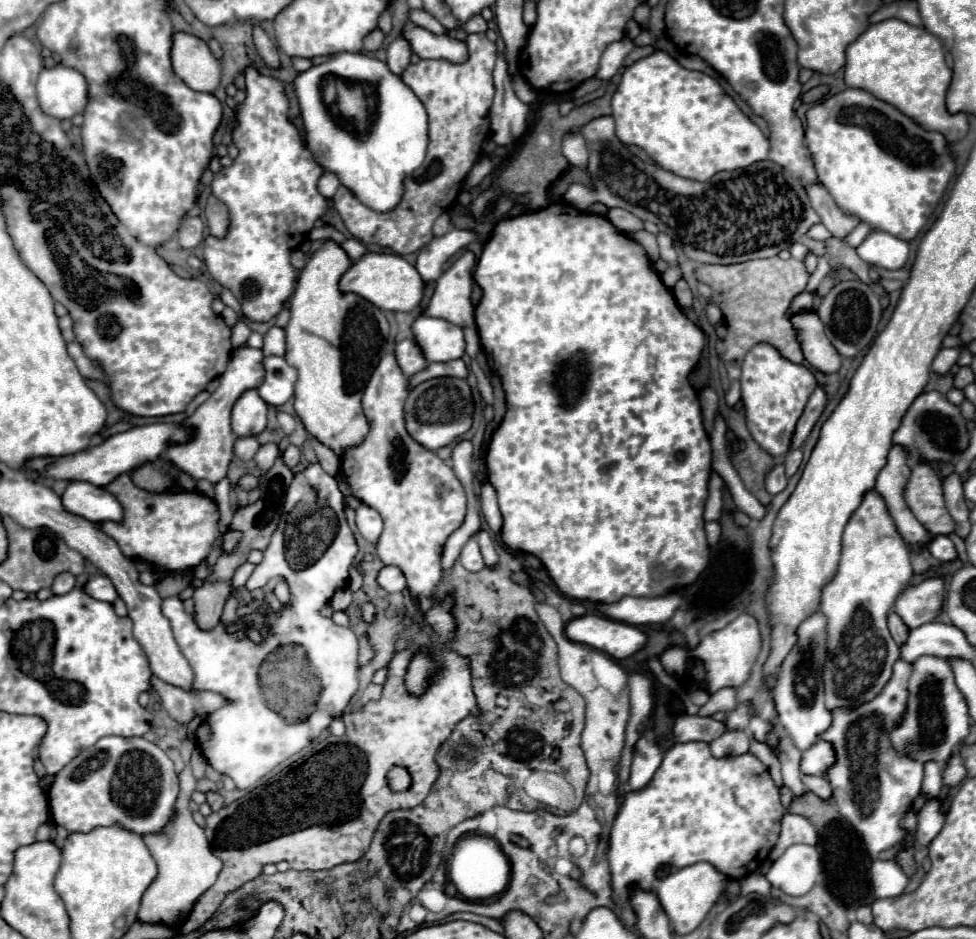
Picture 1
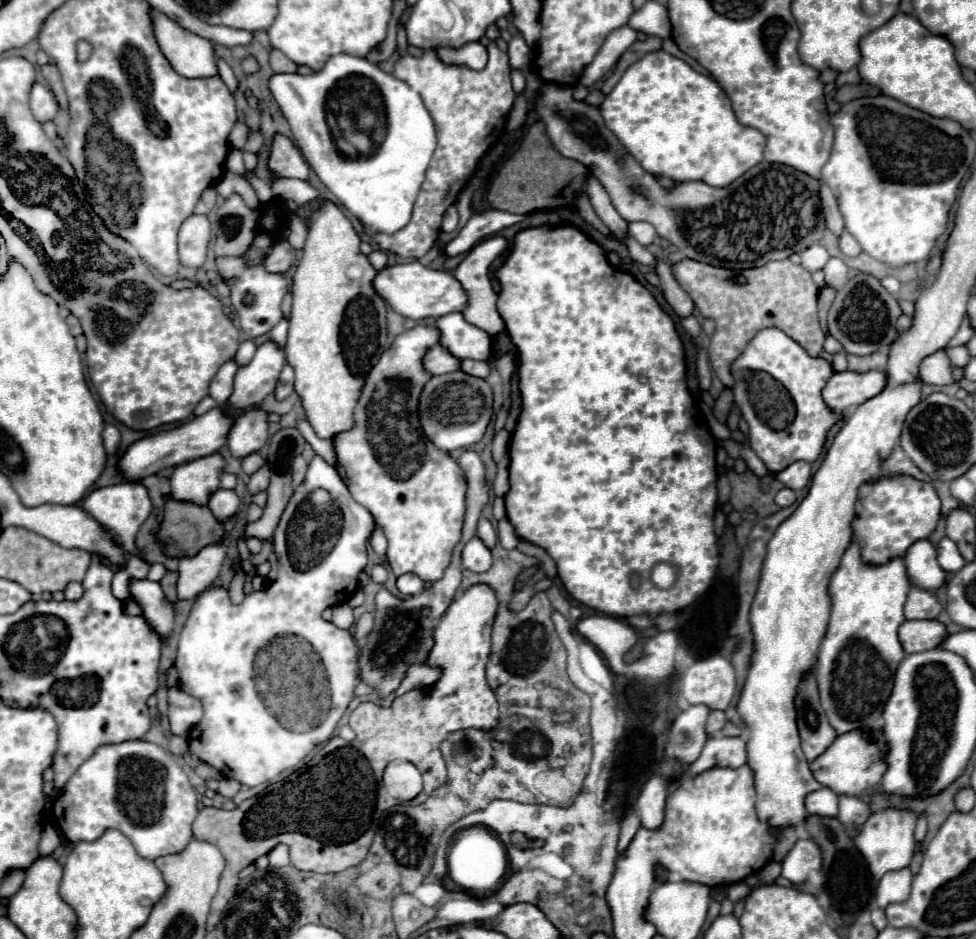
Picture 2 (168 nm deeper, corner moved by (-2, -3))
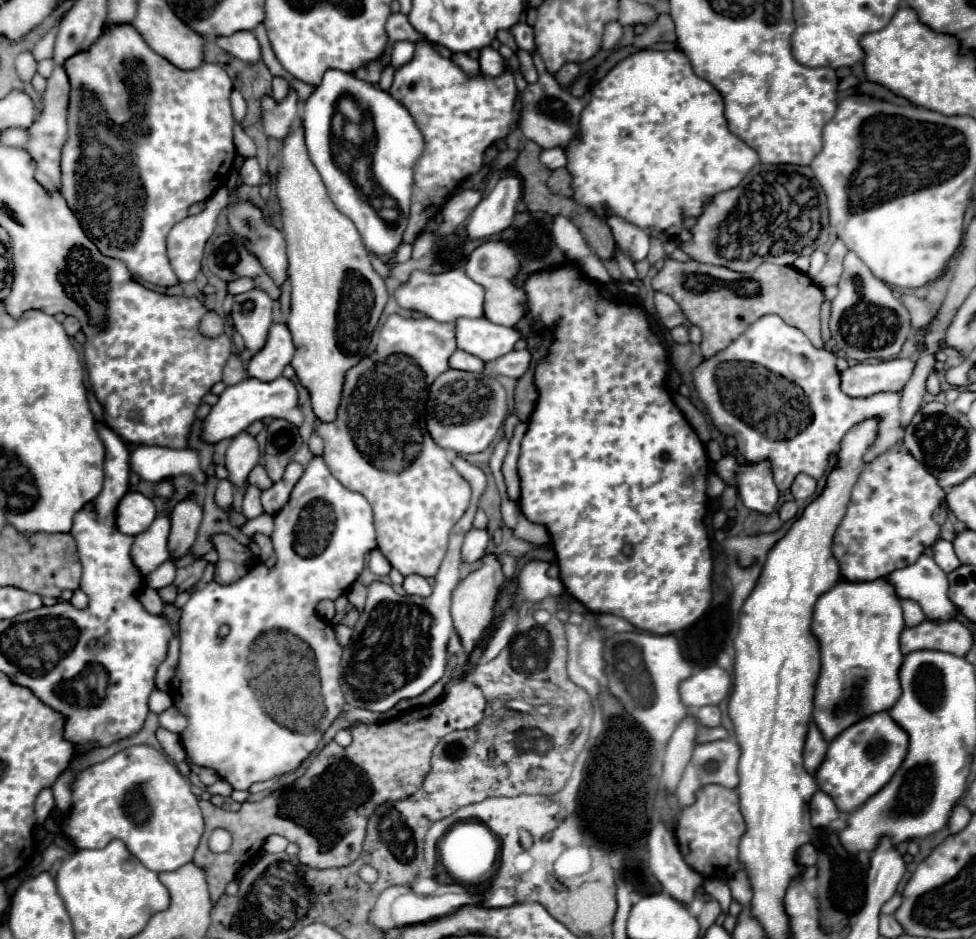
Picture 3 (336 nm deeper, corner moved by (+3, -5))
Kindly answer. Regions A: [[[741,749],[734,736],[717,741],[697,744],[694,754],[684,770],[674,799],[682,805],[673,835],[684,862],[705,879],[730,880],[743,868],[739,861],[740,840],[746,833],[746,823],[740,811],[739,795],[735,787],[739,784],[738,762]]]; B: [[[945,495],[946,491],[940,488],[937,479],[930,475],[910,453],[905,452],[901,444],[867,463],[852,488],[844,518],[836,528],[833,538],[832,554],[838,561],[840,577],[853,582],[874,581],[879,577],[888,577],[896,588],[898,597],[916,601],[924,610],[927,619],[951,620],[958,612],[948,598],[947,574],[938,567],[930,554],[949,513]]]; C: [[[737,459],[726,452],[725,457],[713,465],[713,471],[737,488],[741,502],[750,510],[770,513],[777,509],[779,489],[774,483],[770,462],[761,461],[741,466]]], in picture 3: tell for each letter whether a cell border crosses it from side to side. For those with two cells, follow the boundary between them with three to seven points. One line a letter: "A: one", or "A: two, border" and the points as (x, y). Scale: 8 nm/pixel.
A: two, border (734, 788), (714, 782), (703, 784), (694, 794), (694, 799), (682, 807)
B: two, border (929, 552), (922, 553), (906, 566), (895, 568), (886, 576)
C: one

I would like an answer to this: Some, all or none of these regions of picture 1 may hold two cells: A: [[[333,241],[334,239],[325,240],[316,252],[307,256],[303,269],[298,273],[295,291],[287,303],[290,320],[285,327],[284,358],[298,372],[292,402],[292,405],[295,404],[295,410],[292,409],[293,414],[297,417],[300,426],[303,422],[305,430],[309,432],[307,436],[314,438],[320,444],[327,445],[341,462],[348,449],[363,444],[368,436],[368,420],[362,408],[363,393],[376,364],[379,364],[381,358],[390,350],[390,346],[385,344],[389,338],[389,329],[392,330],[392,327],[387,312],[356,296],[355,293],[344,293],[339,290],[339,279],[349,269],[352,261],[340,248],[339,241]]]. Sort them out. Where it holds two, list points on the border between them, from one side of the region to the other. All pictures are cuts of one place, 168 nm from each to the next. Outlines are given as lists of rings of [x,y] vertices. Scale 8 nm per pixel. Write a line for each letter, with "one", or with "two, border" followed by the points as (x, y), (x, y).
A: one

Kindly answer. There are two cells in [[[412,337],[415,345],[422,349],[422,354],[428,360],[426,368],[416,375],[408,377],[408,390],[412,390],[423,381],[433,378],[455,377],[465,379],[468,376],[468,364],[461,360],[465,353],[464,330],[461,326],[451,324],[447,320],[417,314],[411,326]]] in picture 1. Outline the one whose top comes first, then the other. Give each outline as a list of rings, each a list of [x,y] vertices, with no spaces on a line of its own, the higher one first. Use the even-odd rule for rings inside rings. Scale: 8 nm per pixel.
[[[417,314],[411,332],[428,363],[461,359],[465,353],[464,330],[447,320]]]
[[[461,359],[448,360],[448,362],[427,363],[426,368],[416,375],[408,377],[408,390],[412,390],[423,381],[433,378],[455,377],[465,379],[468,376],[468,364]]]

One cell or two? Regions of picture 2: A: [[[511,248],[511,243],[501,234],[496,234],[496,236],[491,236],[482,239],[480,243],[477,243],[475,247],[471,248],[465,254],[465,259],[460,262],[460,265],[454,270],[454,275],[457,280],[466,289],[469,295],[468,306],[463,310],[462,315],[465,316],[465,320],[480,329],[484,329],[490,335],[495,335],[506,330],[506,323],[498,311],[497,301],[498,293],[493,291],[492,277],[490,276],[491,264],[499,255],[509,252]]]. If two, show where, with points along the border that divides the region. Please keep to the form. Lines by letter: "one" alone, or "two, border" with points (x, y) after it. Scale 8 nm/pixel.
A: one

